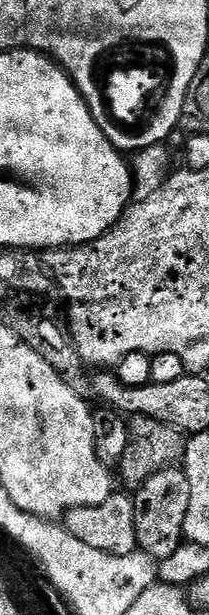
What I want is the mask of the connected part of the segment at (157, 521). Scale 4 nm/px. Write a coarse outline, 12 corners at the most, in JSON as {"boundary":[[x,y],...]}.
{"boundary":[[172,465],[134,492],[138,550],[184,545],[186,473]]}

